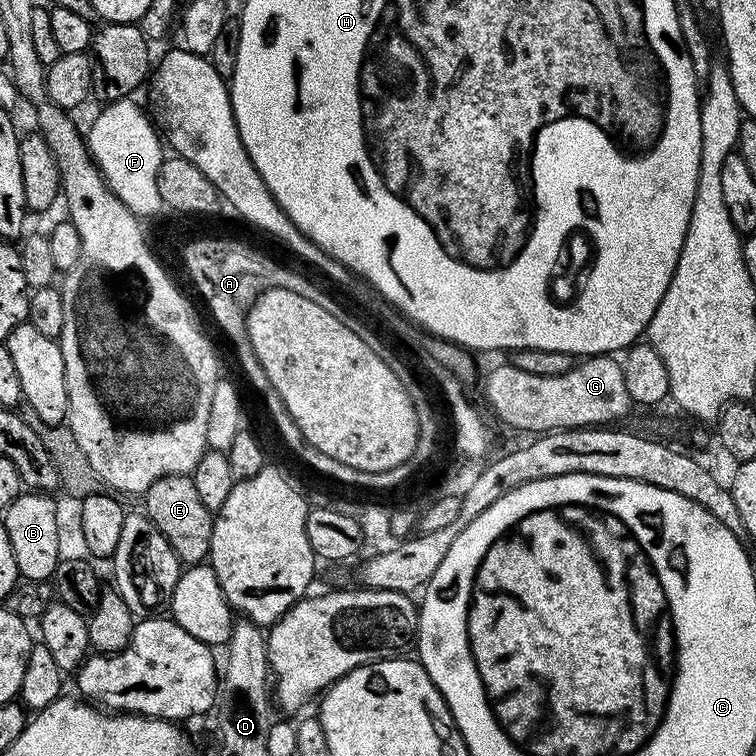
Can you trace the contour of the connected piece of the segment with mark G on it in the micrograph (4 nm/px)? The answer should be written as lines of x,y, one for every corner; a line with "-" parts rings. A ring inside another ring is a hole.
610,354
587,357
566,374
555,377
525,374
504,362
485,378
484,400
502,423
520,432
532,432
528,434
604,426
619,421
619,416
634,408
624,383
622,362

